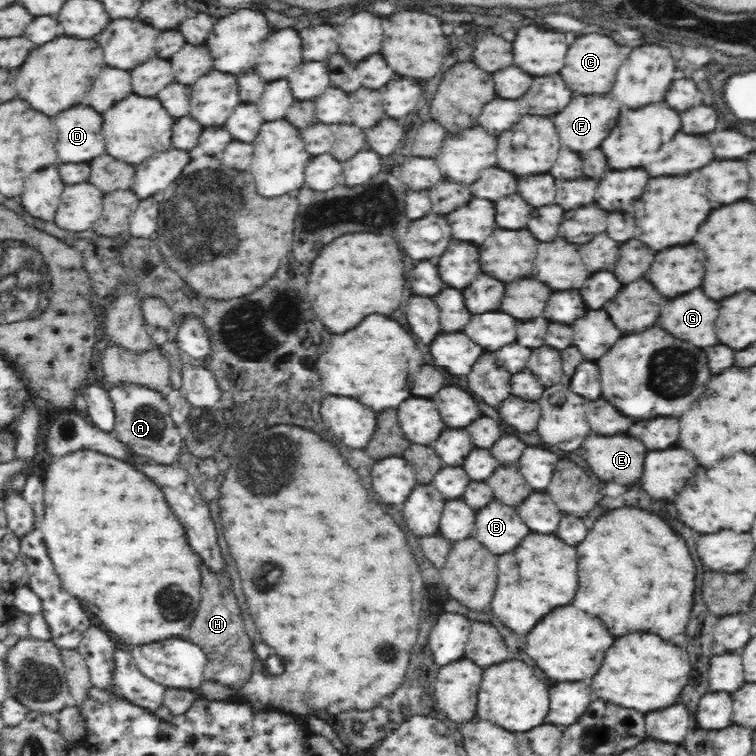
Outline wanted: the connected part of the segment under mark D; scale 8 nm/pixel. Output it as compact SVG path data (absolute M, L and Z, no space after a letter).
M76 106L54 116L52 138L60 162L90 162L104 154L104 136L100 136L102 116L88 108Z

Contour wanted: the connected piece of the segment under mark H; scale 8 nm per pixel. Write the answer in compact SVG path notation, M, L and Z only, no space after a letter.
M200 562L200 584L202 584L202 602L198 612L193 616L194 620L185 628L182 633L184 640L199 644L207 656L204 677L211 681L218 681L227 684L235 691L241 685L250 672L254 671L257 662L244 621L240 615L238 600L232 594L232 580L226 572L226 566L219 571L204 562Z

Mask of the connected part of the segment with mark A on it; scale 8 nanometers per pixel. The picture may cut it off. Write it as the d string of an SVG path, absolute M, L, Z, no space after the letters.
M134 384L110 385L108 392L117 419L114 426L116 439L135 455L160 464L178 464L185 450L185 440L171 418L165 394Z

